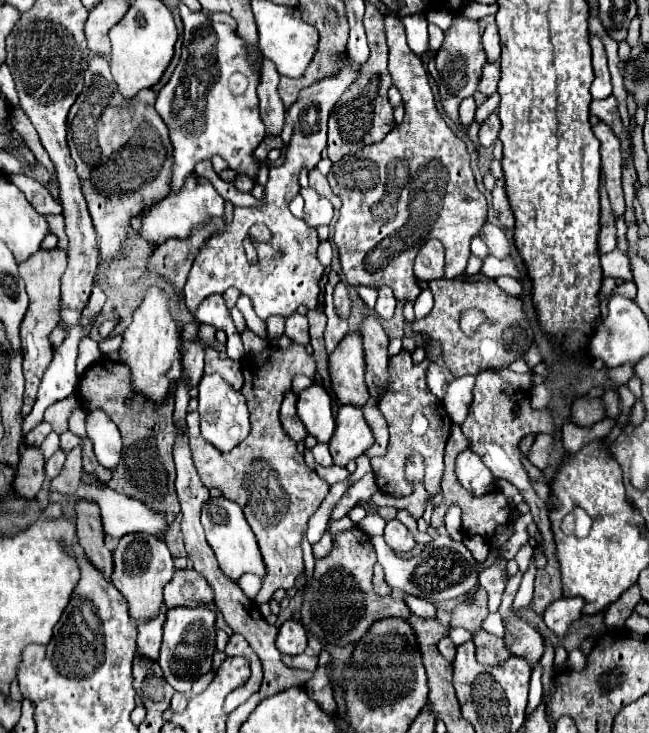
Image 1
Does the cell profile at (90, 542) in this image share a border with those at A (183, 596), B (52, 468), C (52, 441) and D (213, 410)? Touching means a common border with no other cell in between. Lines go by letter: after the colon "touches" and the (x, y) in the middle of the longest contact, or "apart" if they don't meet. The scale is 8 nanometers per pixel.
A: apart
B: apart
C: apart
D: apart

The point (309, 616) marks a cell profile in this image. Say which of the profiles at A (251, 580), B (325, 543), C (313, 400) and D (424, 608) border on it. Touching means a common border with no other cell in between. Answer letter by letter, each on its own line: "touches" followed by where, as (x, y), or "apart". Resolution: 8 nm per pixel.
A: apart
B: touches (329, 551)
C: apart
D: touches (407, 606)

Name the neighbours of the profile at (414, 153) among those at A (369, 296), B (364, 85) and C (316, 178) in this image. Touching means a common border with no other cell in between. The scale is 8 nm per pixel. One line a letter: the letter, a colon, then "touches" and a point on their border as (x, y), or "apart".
A: touches (367, 285)
B: touches (387, 51)
C: touches (334, 193)

